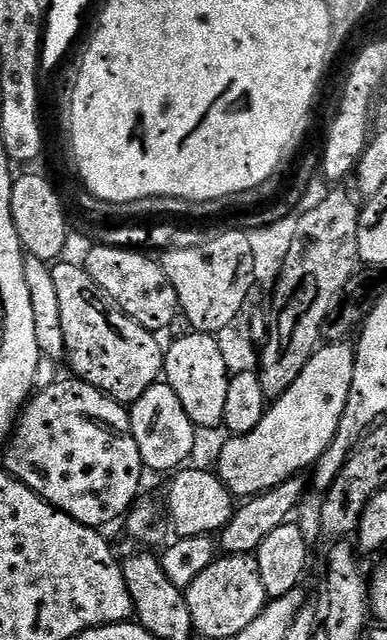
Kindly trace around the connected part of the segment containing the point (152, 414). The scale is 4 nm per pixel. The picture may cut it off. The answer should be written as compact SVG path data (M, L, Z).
M158 381L138 397L136 403L131 404L132 432L134 441L138 441L138 453L142 457L145 468L152 471L175 472L183 468L184 463L192 455L196 447L198 429L186 417L186 409L182 409L182 401L178 401L178 393L170 389L167 381Z

